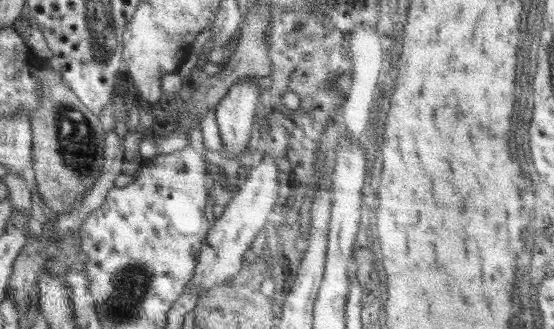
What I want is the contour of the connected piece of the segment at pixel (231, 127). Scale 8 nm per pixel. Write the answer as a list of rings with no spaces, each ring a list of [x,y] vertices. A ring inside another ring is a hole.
[[[244,79],[233,83],[215,108],[222,153],[233,160],[239,159],[240,154],[248,148],[260,92],[263,90],[255,85],[255,81]]]

